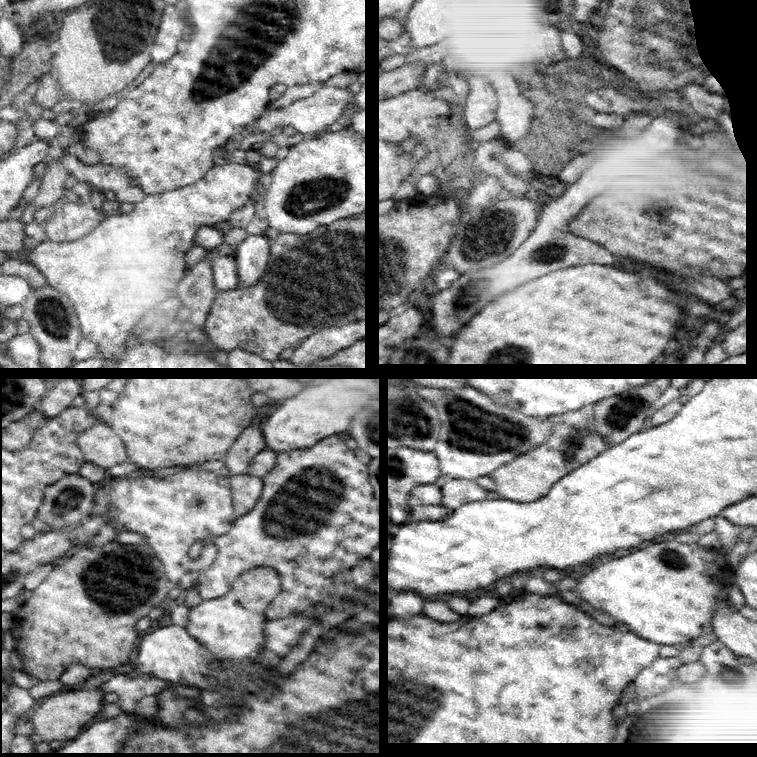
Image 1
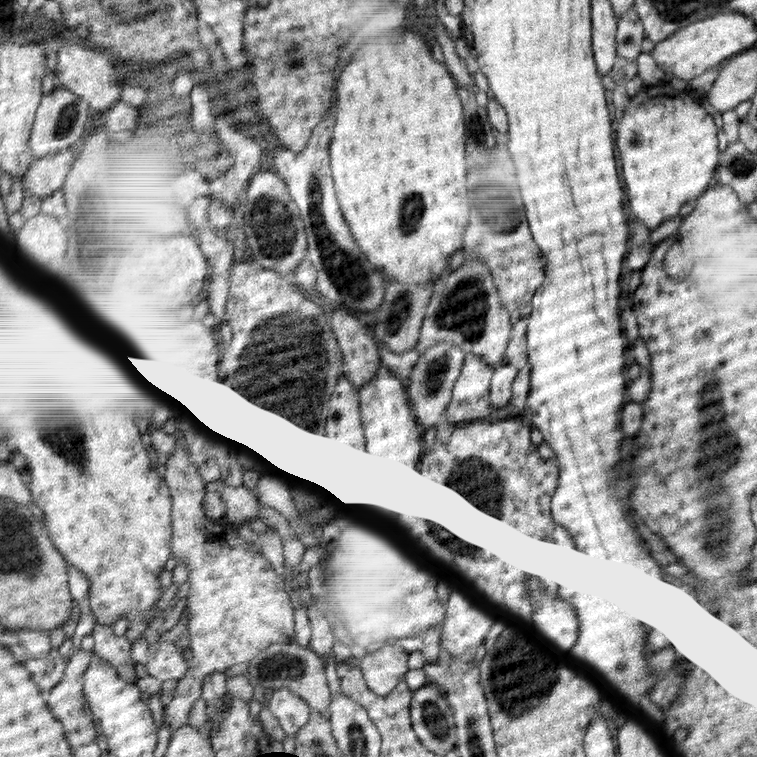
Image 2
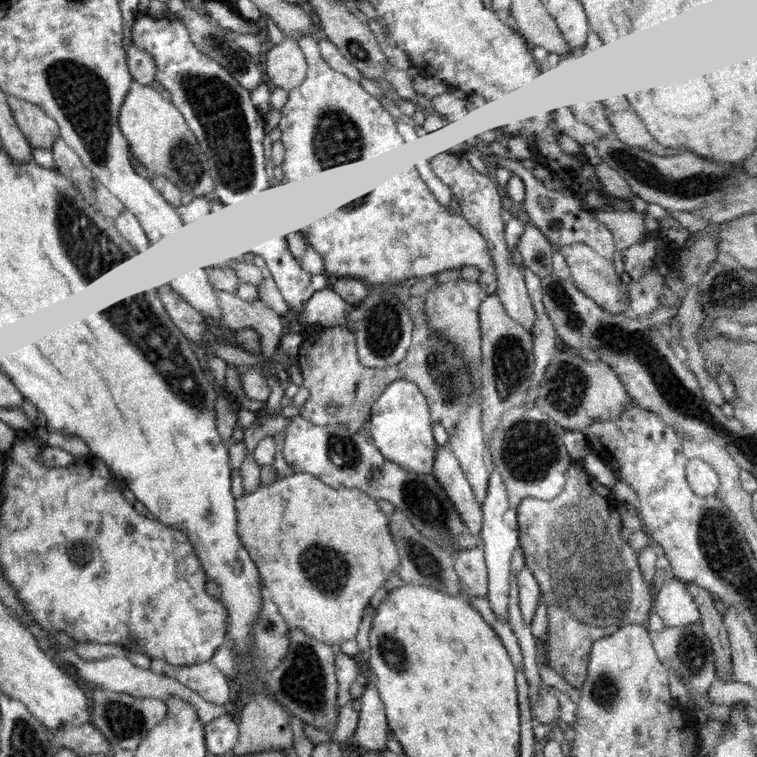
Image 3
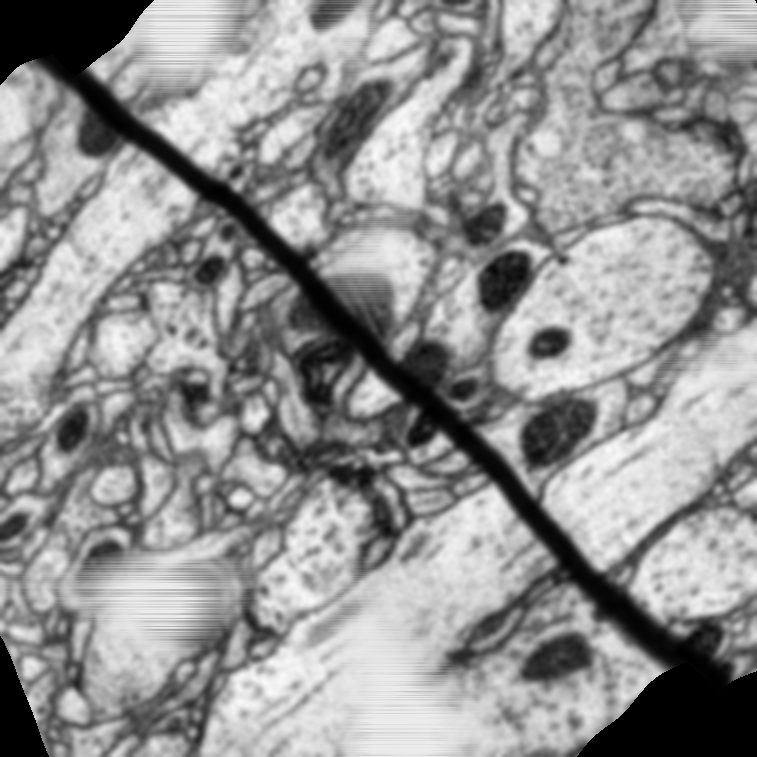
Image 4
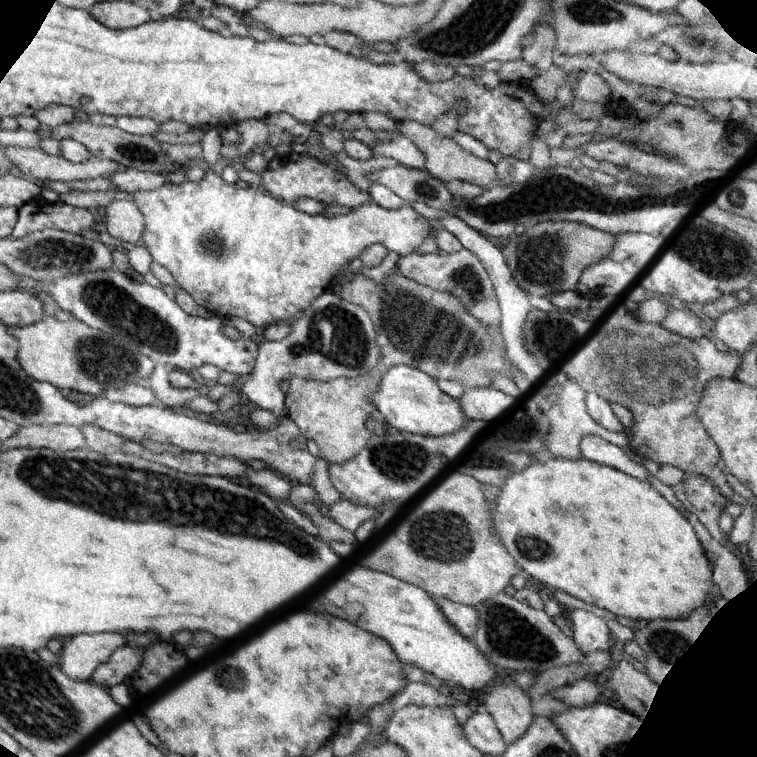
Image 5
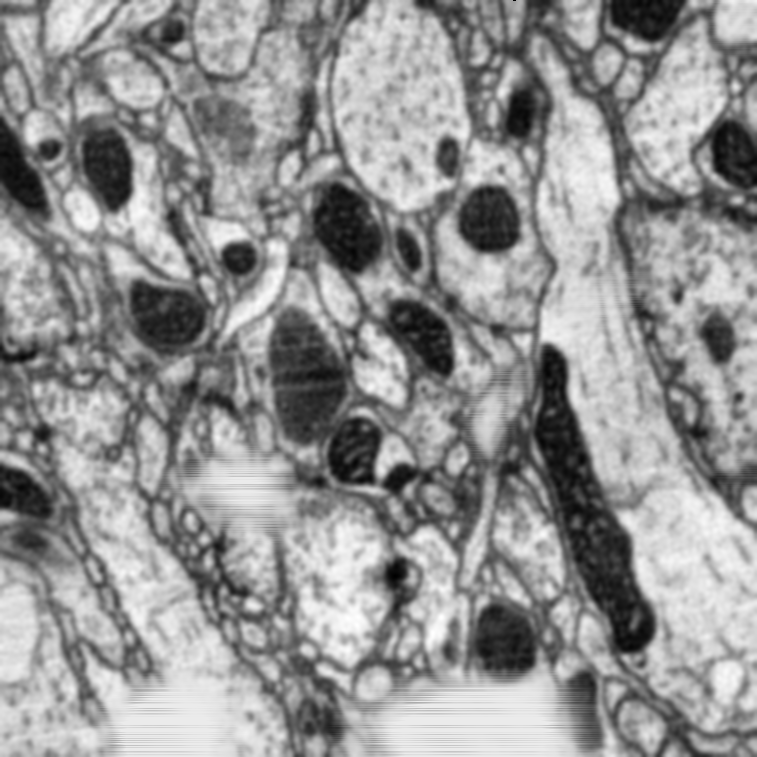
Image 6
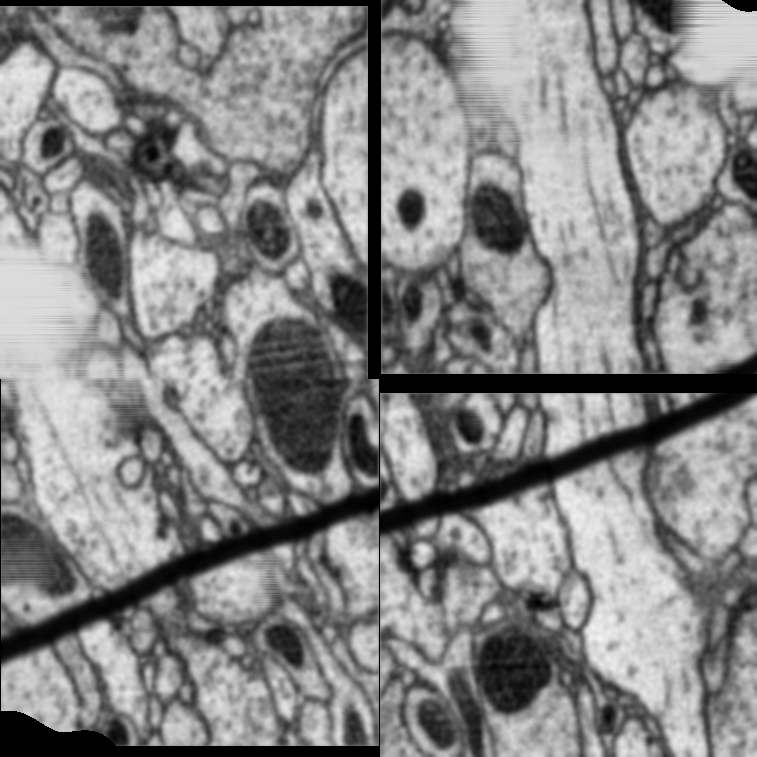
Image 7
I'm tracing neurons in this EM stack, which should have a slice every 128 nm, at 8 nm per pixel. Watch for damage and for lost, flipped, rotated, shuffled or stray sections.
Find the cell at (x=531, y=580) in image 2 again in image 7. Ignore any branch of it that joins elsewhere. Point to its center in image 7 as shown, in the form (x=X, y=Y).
(x=574, y=597)

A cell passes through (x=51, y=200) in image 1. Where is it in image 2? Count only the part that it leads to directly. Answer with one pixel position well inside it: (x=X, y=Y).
(x=117, y=650)

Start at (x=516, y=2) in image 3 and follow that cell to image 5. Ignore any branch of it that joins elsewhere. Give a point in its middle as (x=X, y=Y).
(x=375, y=21)

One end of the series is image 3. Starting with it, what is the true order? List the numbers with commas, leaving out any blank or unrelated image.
3, 5, 6, 4, 7, 2, 1

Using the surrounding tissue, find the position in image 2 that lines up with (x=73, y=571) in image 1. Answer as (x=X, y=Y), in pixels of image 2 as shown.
(x=501, y=727)

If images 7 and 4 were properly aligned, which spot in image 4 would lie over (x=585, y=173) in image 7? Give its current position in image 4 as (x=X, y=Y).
(x=639, y=491)

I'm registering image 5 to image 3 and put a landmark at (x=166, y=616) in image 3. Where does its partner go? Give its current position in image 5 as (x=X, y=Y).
(x=347, y=671)

